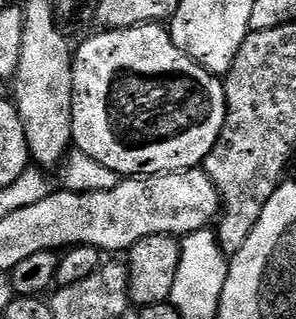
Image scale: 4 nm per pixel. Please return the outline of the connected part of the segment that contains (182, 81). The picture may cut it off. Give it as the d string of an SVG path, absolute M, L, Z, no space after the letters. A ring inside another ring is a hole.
M165 25L133 26L123 30L102 30L91 36L87 42L77 43L73 51L74 75L72 76L72 132L73 145L81 153L92 156L104 168L112 168L119 176L145 176L147 174L174 174L177 170L192 170L205 163L208 152L218 142L226 123L226 83L217 74L206 70L196 60L192 60L170 38L170 31Z

